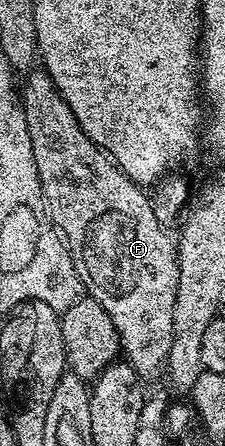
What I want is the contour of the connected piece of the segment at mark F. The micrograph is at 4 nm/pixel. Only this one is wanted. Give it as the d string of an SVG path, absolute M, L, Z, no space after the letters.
M36 67L23 78L22 108L30 143L34 151L34 163L38 163L38 175L42 183L44 205L72 257L72 266L78 275L83 292L102 305L117 328L120 347L129 365L148 379L151 373L161 372L168 360L174 323L174 299L178 295L178 259L176 241L168 238L160 226L160 217L141 186L135 185L113 163L104 150L99 149L82 131L74 111L62 99L58 87L43 68Z

